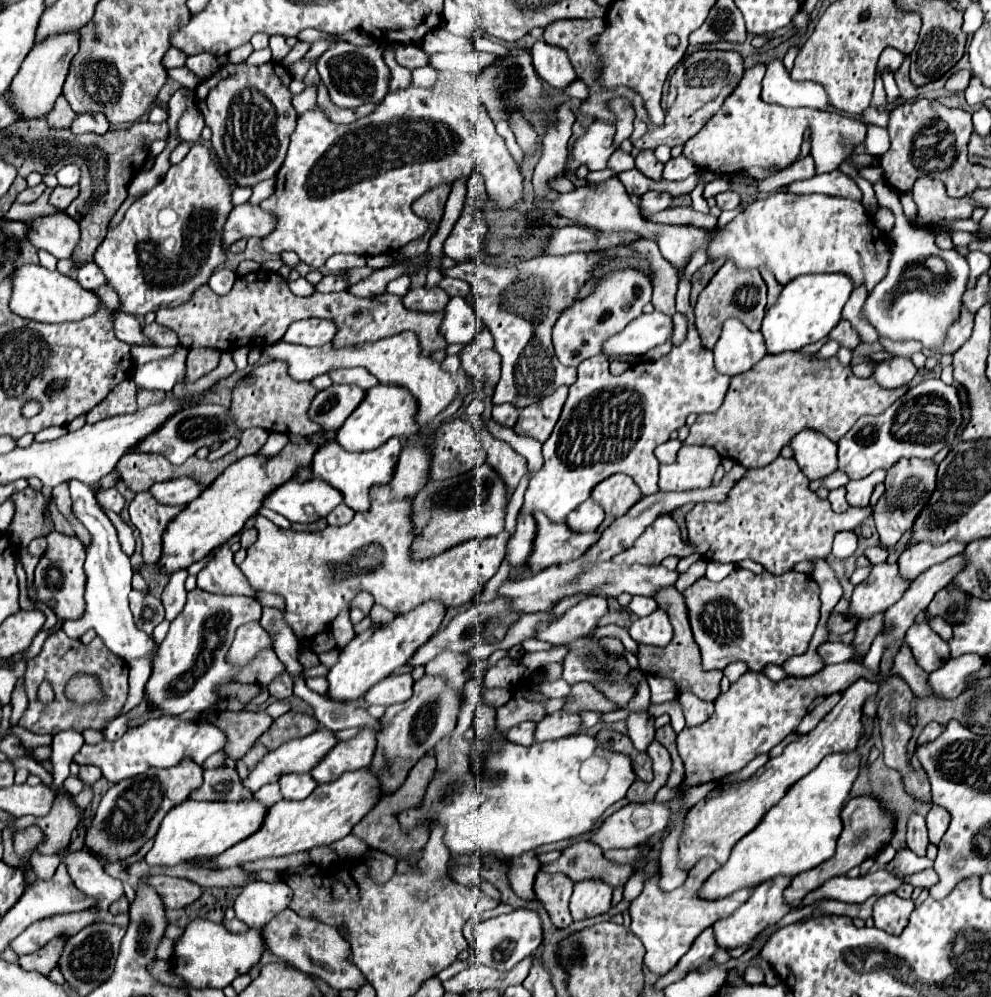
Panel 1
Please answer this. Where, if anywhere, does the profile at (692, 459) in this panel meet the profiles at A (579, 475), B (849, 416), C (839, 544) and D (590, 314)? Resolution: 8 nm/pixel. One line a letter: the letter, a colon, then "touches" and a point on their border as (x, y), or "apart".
A: touches (658, 477)
B: touches (705, 445)
C: apart
D: apart

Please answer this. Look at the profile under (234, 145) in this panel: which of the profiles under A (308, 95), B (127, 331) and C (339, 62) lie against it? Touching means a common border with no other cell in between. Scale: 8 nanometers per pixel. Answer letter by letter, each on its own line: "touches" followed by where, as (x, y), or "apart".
A: touches (293, 107)
B: apart
C: apart

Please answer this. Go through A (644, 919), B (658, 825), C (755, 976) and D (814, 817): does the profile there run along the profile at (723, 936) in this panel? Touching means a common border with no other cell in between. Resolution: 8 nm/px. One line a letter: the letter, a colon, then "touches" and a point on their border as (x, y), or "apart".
A: touches (733, 910)
B: apart
C: apart
D: touches (770, 880)

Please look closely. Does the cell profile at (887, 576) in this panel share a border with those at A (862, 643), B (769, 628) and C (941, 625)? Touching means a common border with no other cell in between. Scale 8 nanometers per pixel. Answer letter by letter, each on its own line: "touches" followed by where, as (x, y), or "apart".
A: touches (871, 615)
B: apart
C: apart

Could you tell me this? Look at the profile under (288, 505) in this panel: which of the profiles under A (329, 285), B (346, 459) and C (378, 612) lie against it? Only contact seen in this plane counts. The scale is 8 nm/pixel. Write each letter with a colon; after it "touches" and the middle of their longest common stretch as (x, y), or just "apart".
A: apart
B: touches (331, 486)
C: apart

